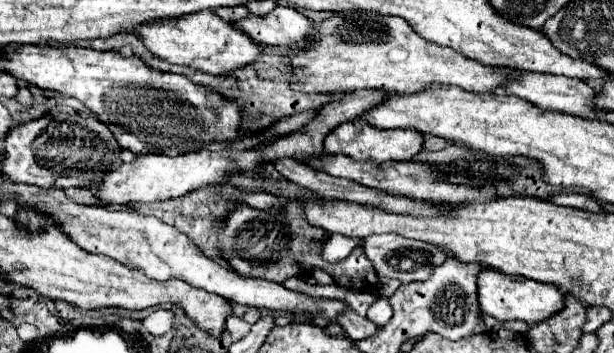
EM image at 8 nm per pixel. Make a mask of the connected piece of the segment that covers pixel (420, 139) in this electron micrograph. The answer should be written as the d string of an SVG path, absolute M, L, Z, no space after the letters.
M354 119L348 123L338 125L334 131L328 133L324 141L324 149L330 155L348 155L356 161L372 161L372 163L384 163L384 161L412 161L424 143L424 135L420 131L414 131L412 127L406 129L374 129L364 119Z

